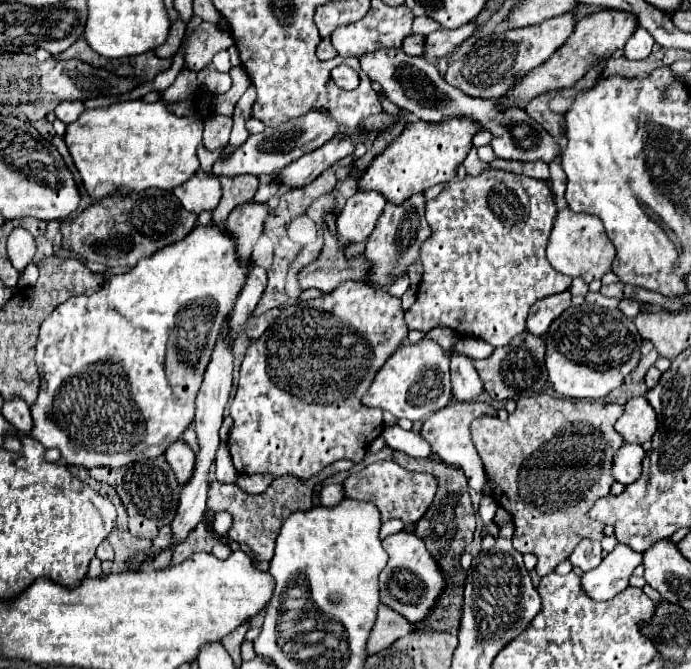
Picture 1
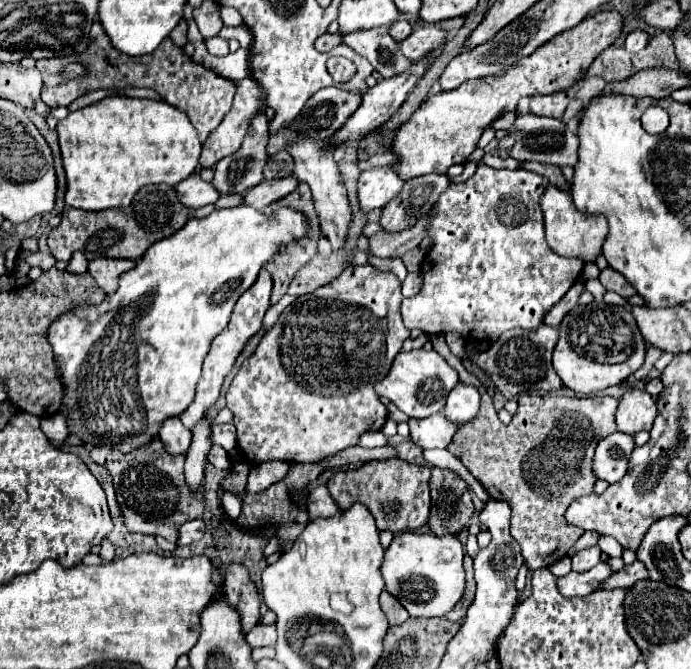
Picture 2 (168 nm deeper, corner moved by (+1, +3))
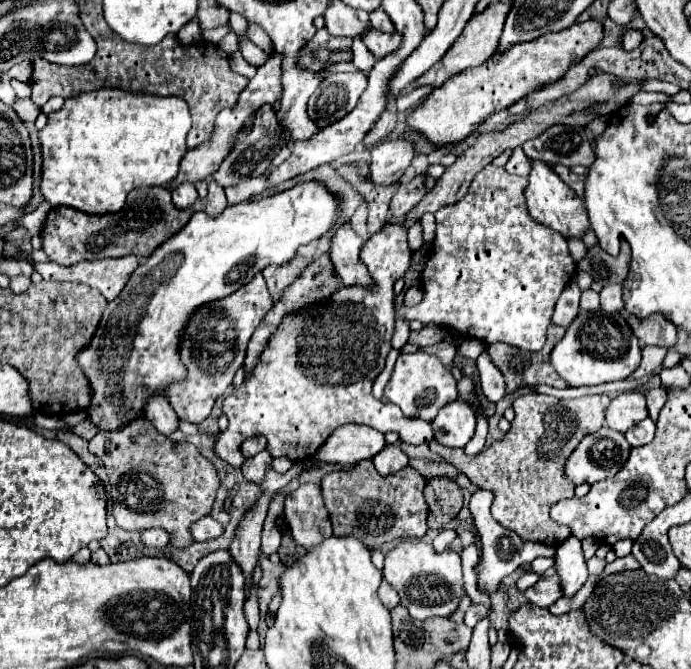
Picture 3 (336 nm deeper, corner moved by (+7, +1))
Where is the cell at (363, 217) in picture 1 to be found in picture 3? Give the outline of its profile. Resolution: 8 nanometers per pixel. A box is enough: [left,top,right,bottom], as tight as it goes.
[371,139,417,185]

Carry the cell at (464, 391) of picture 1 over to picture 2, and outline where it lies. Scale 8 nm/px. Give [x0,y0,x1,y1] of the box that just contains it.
[445,383,479,425]

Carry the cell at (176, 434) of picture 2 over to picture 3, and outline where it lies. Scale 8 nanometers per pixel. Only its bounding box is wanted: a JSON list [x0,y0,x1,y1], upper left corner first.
[145,393,177,435]

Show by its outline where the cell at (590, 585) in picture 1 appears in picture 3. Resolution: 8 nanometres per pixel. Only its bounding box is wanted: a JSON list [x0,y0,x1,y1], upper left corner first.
[523,575,561,607]

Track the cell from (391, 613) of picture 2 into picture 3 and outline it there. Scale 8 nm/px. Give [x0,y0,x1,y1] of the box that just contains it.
[379,581,399,609]

